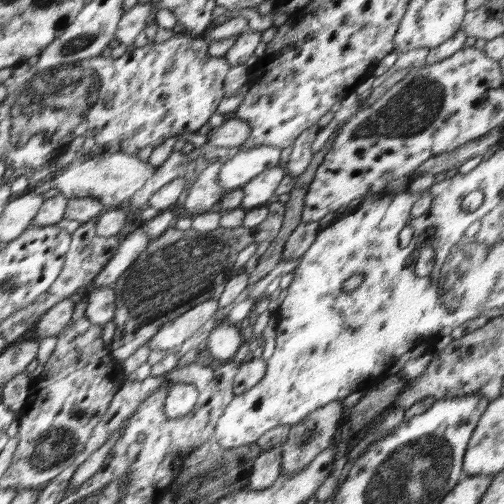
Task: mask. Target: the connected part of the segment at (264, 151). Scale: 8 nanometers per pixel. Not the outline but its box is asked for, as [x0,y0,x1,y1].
[220,145,280,191]

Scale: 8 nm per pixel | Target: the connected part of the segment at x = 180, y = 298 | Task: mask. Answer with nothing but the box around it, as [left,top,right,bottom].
[116,202,285,338]

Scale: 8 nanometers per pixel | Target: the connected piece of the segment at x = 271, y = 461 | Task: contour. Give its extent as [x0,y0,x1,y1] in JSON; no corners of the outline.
[247,445,282,490]

